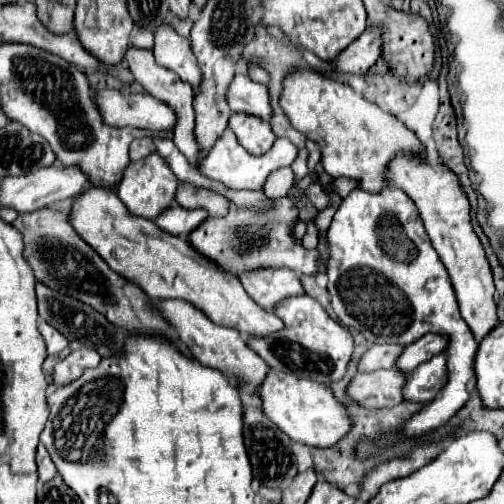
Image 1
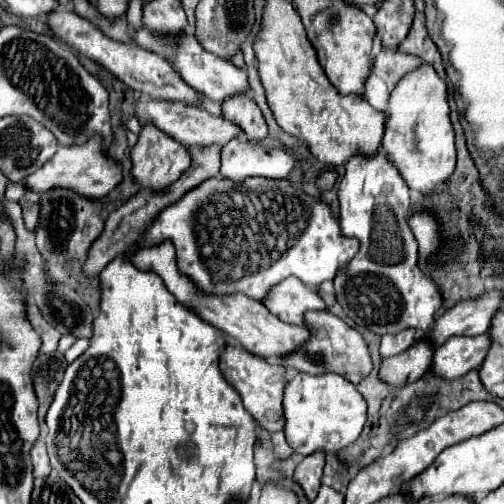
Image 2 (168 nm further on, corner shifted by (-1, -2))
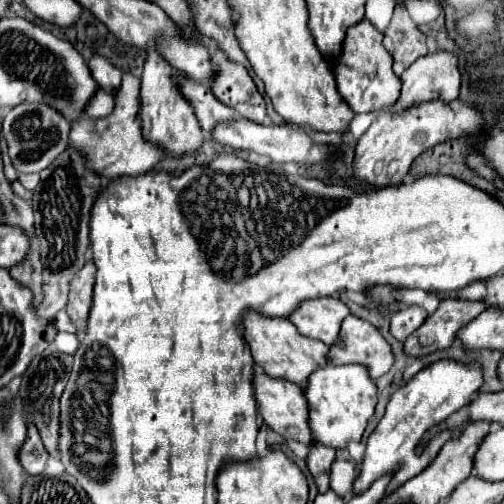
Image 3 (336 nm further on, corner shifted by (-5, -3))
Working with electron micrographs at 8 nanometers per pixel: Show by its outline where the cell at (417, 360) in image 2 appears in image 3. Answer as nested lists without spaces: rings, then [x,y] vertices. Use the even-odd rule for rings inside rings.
[[[443,299],[437,311],[429,315],[427,321],[407,337],[407,353],[411,353],[413,357],[421,357],[437,349],[447,349],[453,343],[457,331],[473,317],[483,313],[485,307],[487,305],[483,303],[483,299]]]

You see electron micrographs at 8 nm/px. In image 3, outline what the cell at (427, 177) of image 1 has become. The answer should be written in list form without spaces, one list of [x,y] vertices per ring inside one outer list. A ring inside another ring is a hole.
[[[437,51],[433,55],[425,55],[405,69],[405,73],[401,75],[401,81],[403,81],[401,95],[391,109],[407,109],[407,105],[413,105],[419,101],[431,101],[431,99],[453,101],[459,97],[459,89],[461,89],[461,71],[459,71],[457,55],[449,51]]]

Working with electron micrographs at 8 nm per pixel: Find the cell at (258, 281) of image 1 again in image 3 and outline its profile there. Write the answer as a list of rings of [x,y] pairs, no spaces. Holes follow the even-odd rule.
[[[323,297],[323,299],[307,301],[289,317],[289,321],[295,323],[301,335],[319,339],[331,347],[337,341],[341,323],[349,313],[351,313],[349,307],[341,299]]]

